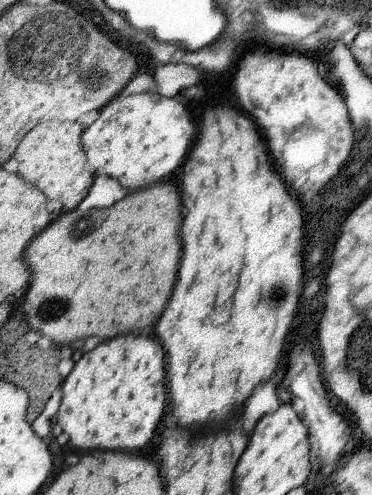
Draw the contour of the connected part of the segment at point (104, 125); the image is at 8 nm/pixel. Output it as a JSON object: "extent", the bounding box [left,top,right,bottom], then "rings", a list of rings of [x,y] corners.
{"extent":[83,94,196,190],"rings":[[[158,94],[117,95],[99,111],[98,119],[83,130],[83,149],[96,174],[116,178],[125,189],[143,190],[164,180],[182,166],[196,136],[186,108],[174,98]]]}

